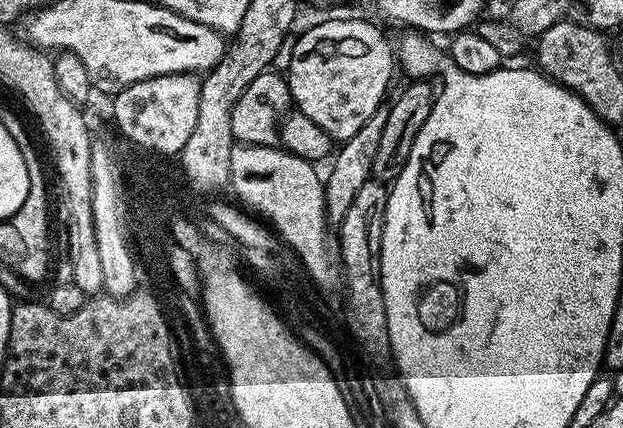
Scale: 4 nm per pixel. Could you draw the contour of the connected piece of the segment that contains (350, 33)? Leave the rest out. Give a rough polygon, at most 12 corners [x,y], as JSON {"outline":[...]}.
{"outline":[[365,20],[298,38],[296,111],[335,142],[390,95],[395,48]]}

